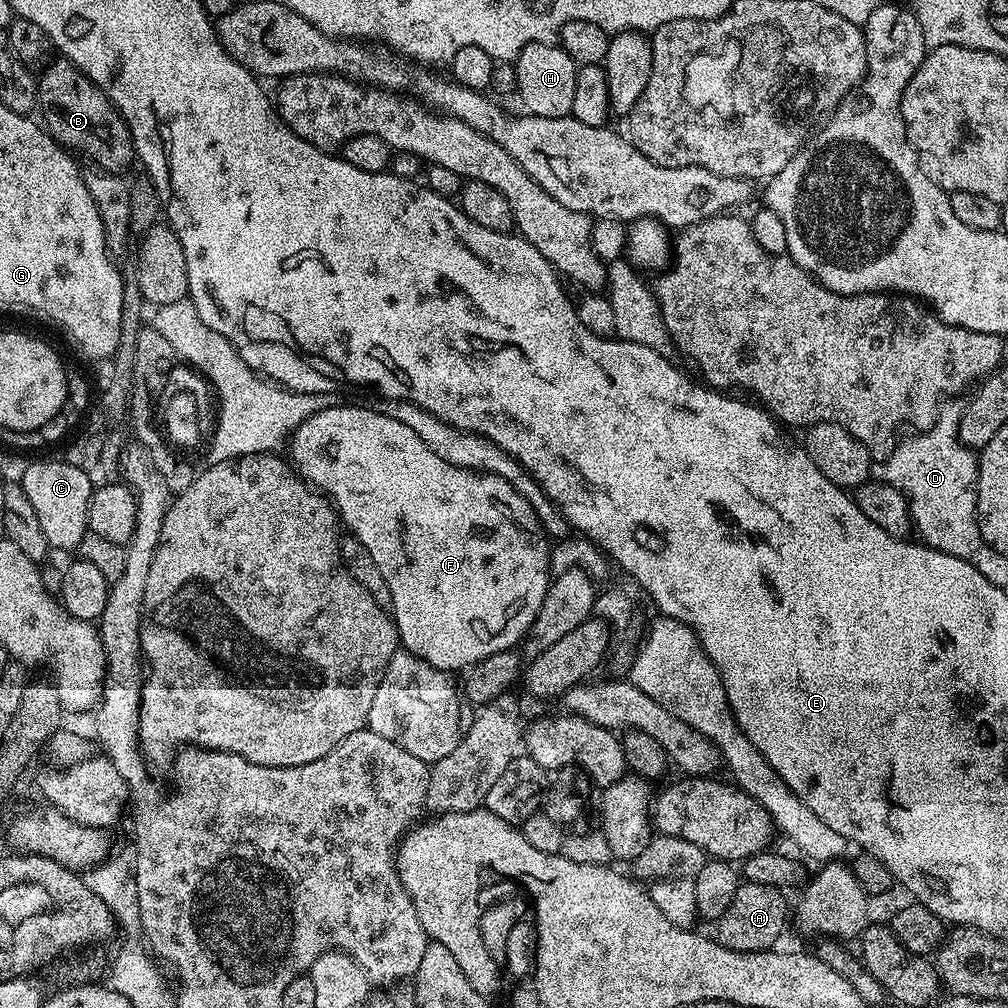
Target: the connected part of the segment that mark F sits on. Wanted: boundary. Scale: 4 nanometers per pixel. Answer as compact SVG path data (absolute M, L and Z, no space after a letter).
M339 404L306 418L306 422L302 422L302 426L292 433L287 455L300 479L331 499L339 523L355 540L362 542L366 550L370 550L370 558L374 558L378 570L382 570L382 578L386 578L386 586L390 586L390 615L396 621L401 645L418 658L430 662L430 666L449 674L456 674L459 668L467 670L478 661L490 658L490 654L515 649L527 637L535 622L550 583L550 541L540 527L540 520L530 502L526 502L526 498L522 498L522 494L518 494L518 490L514 490L514 486L502 478L488 472L471 472L468 468L450 466L450 462L434 454L434 450L430 450L426 442L422 442L422 438L410 430L410 426L394 422L394 418L387 416L383 410L376 409L375 412L372 408L359 408L356 404Z

